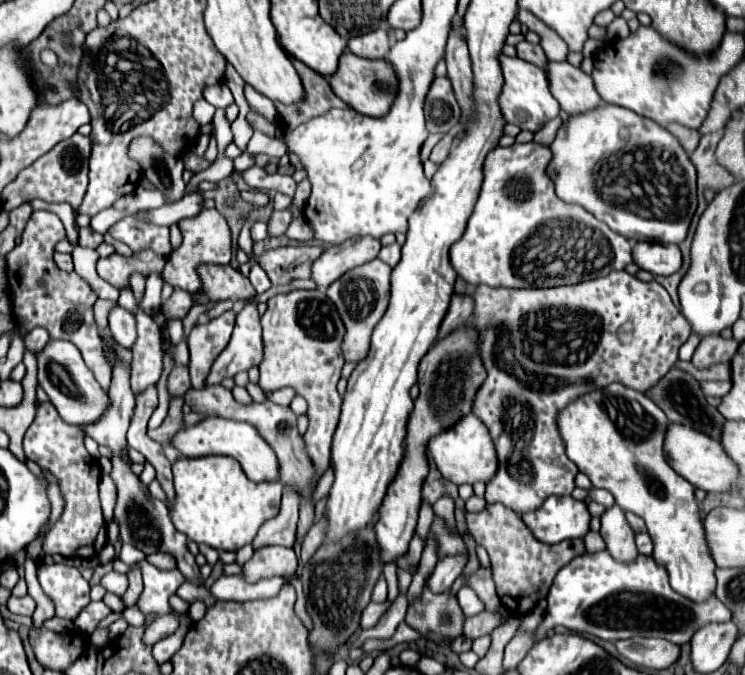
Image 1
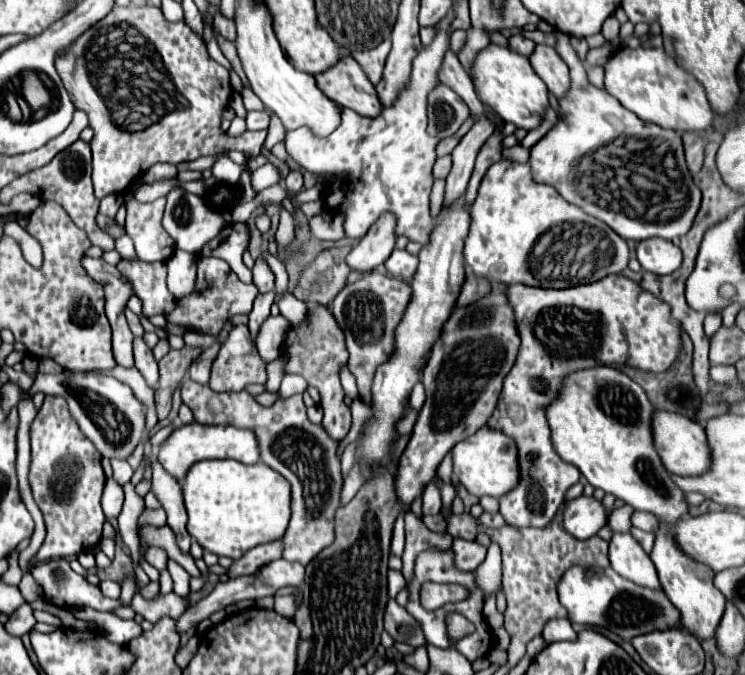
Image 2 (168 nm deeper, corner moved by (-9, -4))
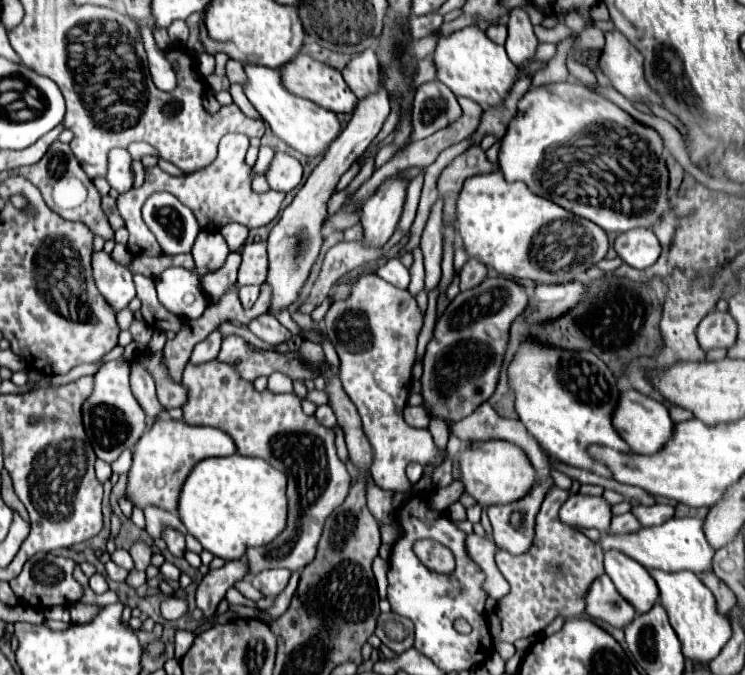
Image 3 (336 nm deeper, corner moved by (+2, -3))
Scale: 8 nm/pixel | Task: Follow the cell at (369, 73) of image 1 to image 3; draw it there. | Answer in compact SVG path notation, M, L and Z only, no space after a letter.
M300 54L296 60L292 60L292 64L284 64L284 68L280 68L280 72L292 94L306 98L306 100L314 100L316 104L320 104L332 112L354 112L358 106L356 94L348 88L348 84L344 82L342 74L336 68L316 62L314 58L306 56L306 54Z

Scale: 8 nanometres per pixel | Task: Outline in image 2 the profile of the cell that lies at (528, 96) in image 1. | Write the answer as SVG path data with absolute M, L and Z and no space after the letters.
M489 43L487 49L481 49L475 55L475 65L471 67L469 75L471 75L477 97L485 105L489 105L499 117L503 117L503 121L523 129L533 129L539 125L545 113L545 107L549 105L547 85L533 71L527 57L511 51L509 47Z

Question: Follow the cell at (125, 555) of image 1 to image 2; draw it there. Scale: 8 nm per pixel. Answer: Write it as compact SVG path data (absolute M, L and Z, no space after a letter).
M151 547L149 551L147 551L147 563L151 563L155 569L159 569L159 571L163 571L165 567L167 567L167 553L161 549L161 547Z

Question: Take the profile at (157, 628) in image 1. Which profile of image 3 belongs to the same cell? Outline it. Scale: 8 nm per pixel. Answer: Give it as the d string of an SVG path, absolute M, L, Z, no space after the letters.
M270 568L270 570L262 570L254 576L250 576L250 584L254 588L258 588L264 596L276 596L278 592L282 592L286 588L288 578L290 578L290 570Z

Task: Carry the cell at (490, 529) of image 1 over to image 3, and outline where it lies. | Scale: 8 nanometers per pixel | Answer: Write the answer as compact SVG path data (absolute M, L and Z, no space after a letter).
M552 486L546 492L542 508L536 520L536 538L532 548L524 554L510 554L498 548L496 566L510 584L510 592L498 600L496 616L500 618L500 632L494 636L494 644L516 642L542 632L556 616L574 618L584 614L584 592L596 576L604 574L602 548L582 532L560 524L558 510L568 498L568 492Z

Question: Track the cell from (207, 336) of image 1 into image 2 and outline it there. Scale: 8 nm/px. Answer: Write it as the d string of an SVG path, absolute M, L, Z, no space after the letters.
M235 325L213 363L209 387L213 391L241 391L251 383L265 383L265 365L247 325Z

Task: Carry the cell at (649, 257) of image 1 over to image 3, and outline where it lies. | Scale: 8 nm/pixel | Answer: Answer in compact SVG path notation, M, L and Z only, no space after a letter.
M644 228L624 232L624 236L618 236L614 242L614 248L618 256L632 268L648 268L652 266L660 256L660 242L654 236L652 230L644 232Z

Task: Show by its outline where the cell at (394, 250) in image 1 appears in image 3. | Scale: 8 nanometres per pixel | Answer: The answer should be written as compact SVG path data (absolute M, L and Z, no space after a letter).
M392 258L386 264L382 264L376 270L376 274L396 288L408 288L408 284L410 284L410 270L398 258Z

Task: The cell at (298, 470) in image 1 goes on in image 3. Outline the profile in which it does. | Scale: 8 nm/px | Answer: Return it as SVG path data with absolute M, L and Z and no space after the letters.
M218 360L200 366L188 364L182 376L182 386L188 392L182 406L184 422L224 430L232 436L238 454L262 458L288 478L286 528L270 544L246 552L248 564L252 564L250 574L264 568L302 570L314 560L324 520L344 502L352 480L346 466L336 456L334 430L320 426L314 416L306 416L300 408L300 398L294 394L272 394L268 390L256 392L250 382L240 380L228 364L220 364Z

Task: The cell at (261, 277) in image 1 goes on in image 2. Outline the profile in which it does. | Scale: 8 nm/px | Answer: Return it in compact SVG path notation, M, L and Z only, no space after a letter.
M257 257L255 259L255 265L253 265L253 283L257 285L259 293L267 293L267 291L273 291L273 285L275 285L275 275L273 271L269 269L267 261L263 257Z

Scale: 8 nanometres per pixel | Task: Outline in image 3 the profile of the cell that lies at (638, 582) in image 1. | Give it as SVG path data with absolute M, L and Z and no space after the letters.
M602 574L590 584L584 602L586 616L602 620L614 628L626 628L638 616L634 606L620 596L620 592L614 588L612 580L606 574Z

